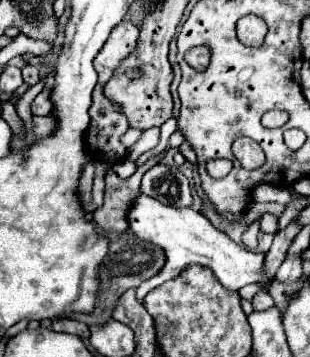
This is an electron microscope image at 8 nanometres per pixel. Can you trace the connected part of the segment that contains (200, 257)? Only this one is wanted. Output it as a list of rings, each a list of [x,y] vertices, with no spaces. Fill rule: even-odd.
[[[138,193],[138,197],[132,201],[132,205],[126,211],[126,221],[134,235],[138,235],[142,241],[154,243],[166,255],[166,263],[164,263],[162,271],[158,271],[158,275],[150,277],[148,281],[144,281],[138,287],[140,303],[148,291],[152,291],[154,287],[162,285],[164,281],[176,277],[180,273],[180,269],[186,265],[202,265],[202,267],[212,269],[216,273],[218,281],[226,289],[232,289],[232,291],[238,291],[248,283],[262,283],[262,287],[266,287],[270,283],[270,279],[266,275],[262,275],[262,261],[264,261],[262,253],[252,253],[252,251],[240,247],[224,231],[216,229],[202,213],[198,213],[194,209],[166,207],[166,205],[158,203],[156,199],[150,199],[148,195]]]

